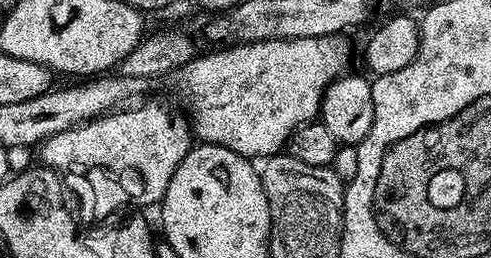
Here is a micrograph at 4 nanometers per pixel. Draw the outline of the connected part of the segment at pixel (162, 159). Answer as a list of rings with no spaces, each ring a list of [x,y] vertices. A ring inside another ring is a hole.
[[[144,98],[144,103],[136,102],[134,105],[116,109],[109,115],[103,115],[99,119],[91,119],[88,123],[78,123],[73,129],[65,133],[57,133],[53,137],[43,140],[38,144],[37,152],[41,158],[42,166],[67,167],[67,163],[103,163],[103,167],[111,167],[119,179],[123,179],[123,187],[139,199],[139,209],[149,209],[155,203],[162,200],[165,189],[169,189],[169,181],[181,165],[181,161],[190,153],[193,146],[193,132],[188,120],[178,110],[174,111],[167,103],[158,103],[155,99]]]

